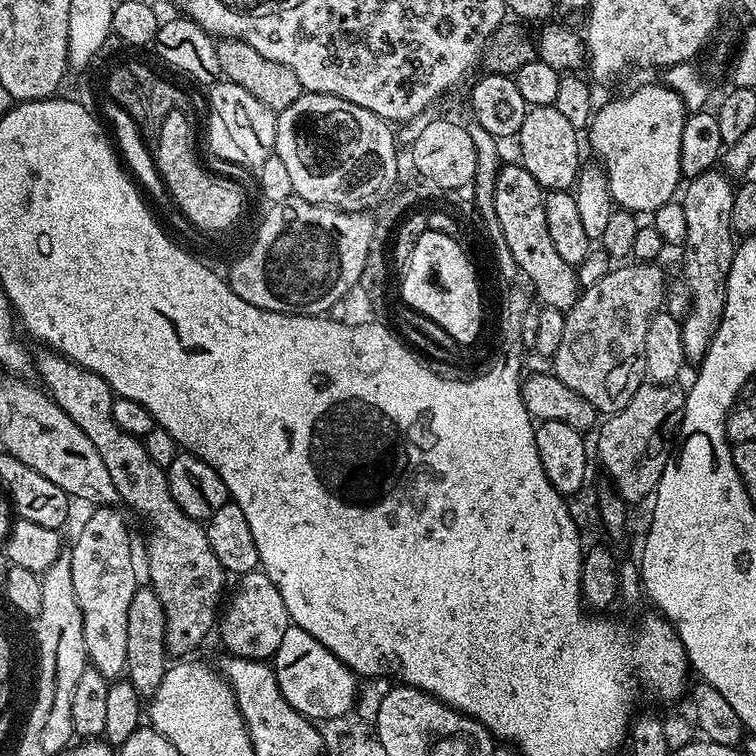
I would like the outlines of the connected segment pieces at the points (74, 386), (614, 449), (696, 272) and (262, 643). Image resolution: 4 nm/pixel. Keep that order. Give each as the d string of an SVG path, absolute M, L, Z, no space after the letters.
M44 351L46 352L36 352L34 356L34 372L37 377L40 375L41 382L39 383L50 393L52 401L76 423L78 430L82 430L82 434L86 434L86 438L94 442L94 450L102 454L102 462L106 462L106 470L110 470L110 478L116 487L117 497L121 501L125 500L138 515L145 516L150 530L160 532L160 536L164 536L164 540L148 540L146 546L148 549L147 583L156 592L165 611L164 644L167 655L172 658L187 657L184 655L194 651L207 638L211 628L213 631L218 620L218 613L222 608L220 595L224 592L224 579L226 579L223 566L218 562L218 558L214 558L214 550L210 550L205 525L201 521L190 518L178 506L178 502L174 502L168 485L168 473L158 466L158 462L154 462L154 458L150 458L150 454L146 454L143 439L126 434L120 429L118 422L114 422L112 413L114 393L111 386L98 374L86 370L73 360L66 359L59 352Z
M645 382L626 402L620 412L613 412L608 420L599 425L594 452L600 455L600 464L608 471L611 487L628 506L634 506L655 493L662 478L662 470L674 452L674 437L680 427L684 410L685 393L672 388L671 383L654 384Z
M713 170L691 177L687 181L688 189L686 189L687 184L683 189L683 192L685 191L682 203L686 210L686 242L682 246L682 253L684 252L684 273L682 273L682 279L689 286L691 300L687 312L682 317L680 329L682 330L684 358L692 366L699 365L708 352L710 342L718 330L720 319L724 313L724 291L728 288L728 275L730 274L730 266L732 265L737 245L737 241L735 239L732 240L732 235L734 235L732 207L734 206L736 192L734 191L734 184L732 188L731 182L733 183L723 171Z
M256 569L252 572L245 572L237 580L239 582L232 600L229 606L227 603L227 606L223 609L218 624L218 632L220 628L222 642L231 651L229 653L233 657L248 660L271 659L291 623L285 602L282 600L281 594L279 594L278 588L274 586L274 582L271 582L269 576L262 570Z

